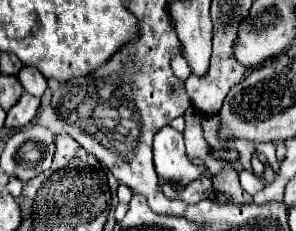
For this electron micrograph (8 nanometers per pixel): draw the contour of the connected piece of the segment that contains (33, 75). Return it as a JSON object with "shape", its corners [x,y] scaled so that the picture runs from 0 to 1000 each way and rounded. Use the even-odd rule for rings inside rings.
{"shape":[[[78,290],[57,325],[57,342],[71,351],[78,385],[118,420],[145,420],[152,385],[159,385],[159,342],[118,299],[118,290]]]}

